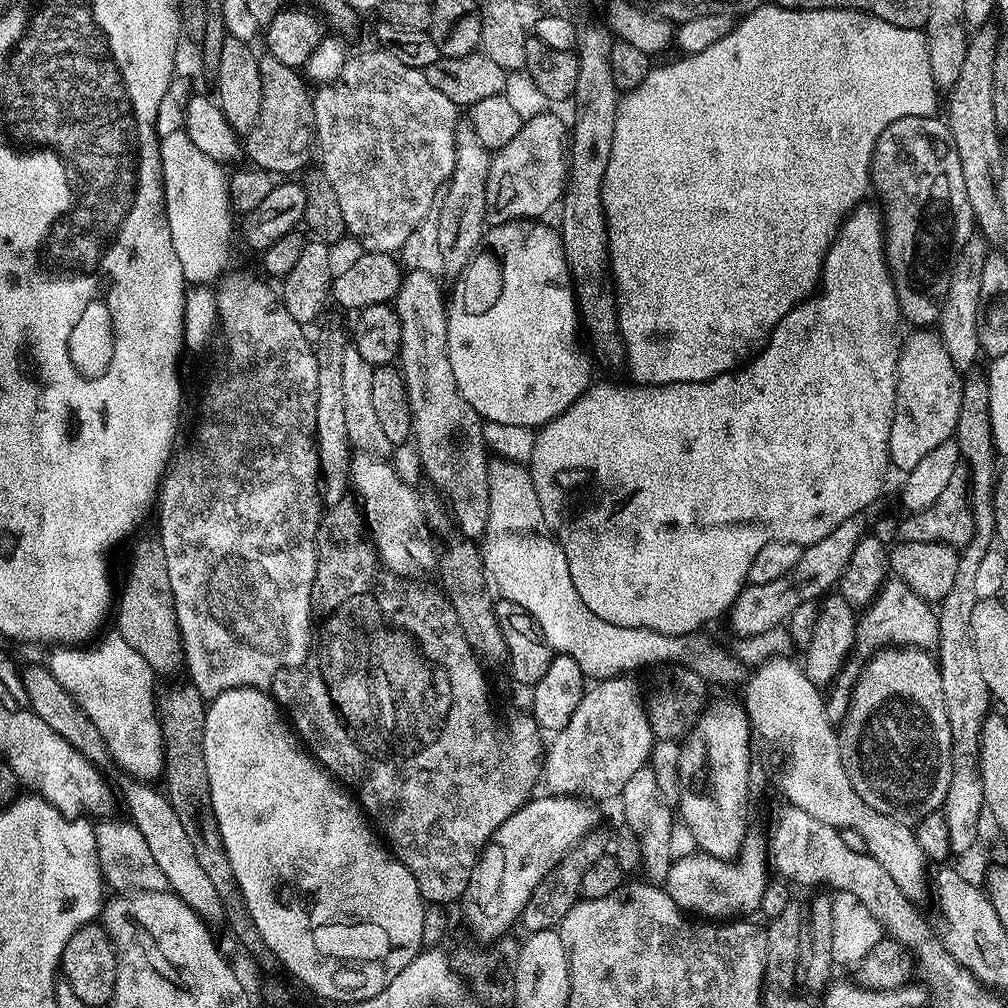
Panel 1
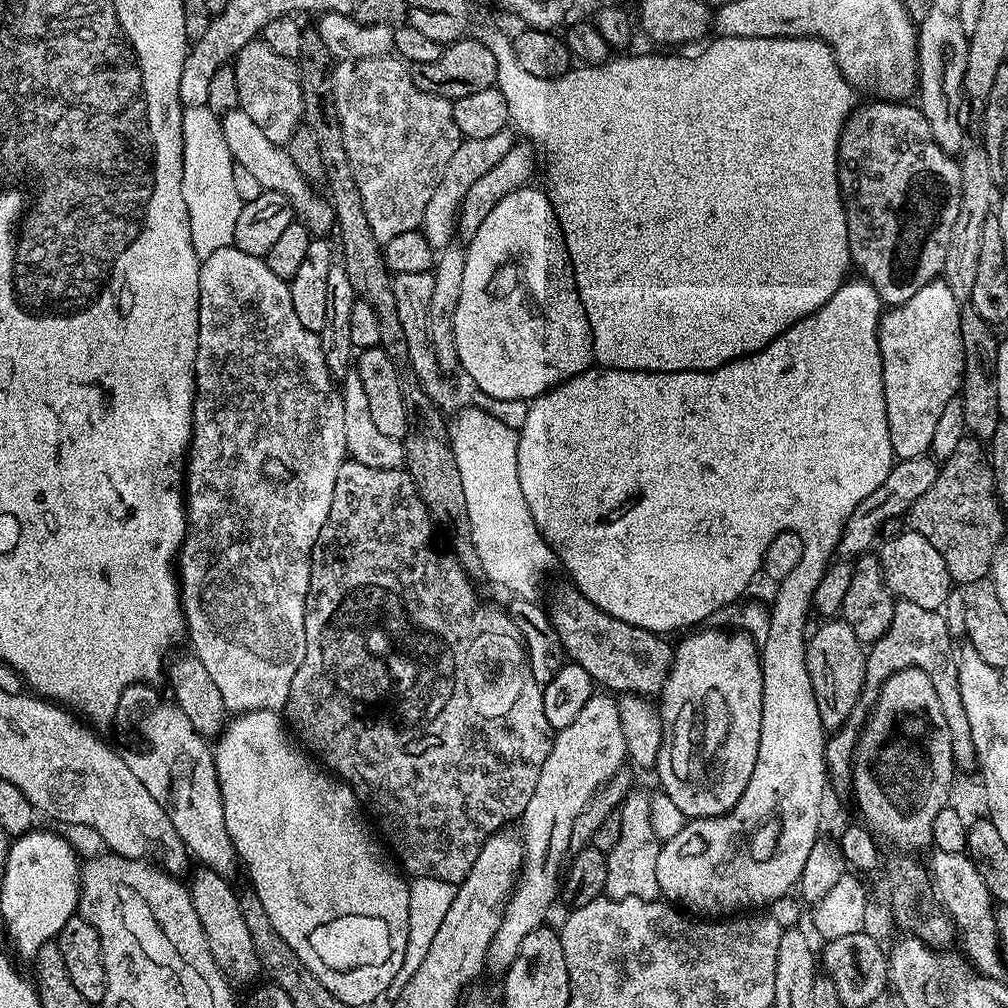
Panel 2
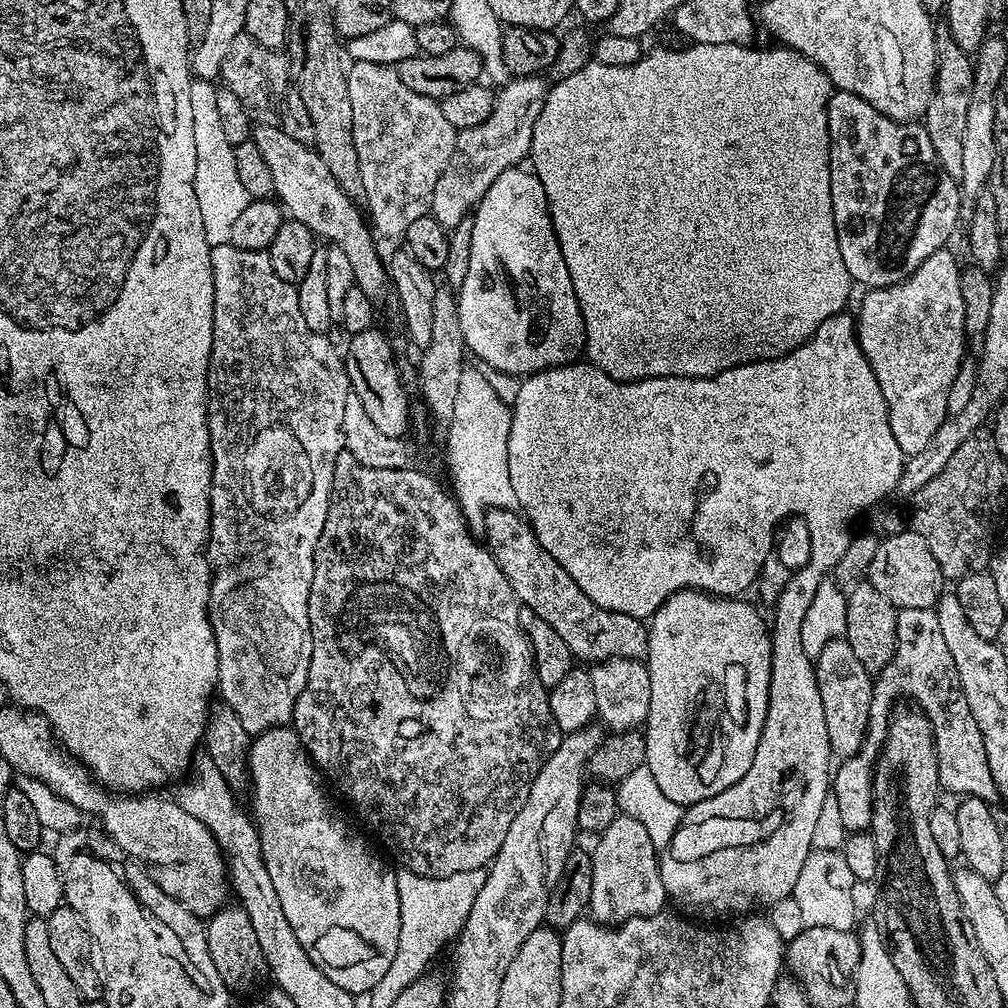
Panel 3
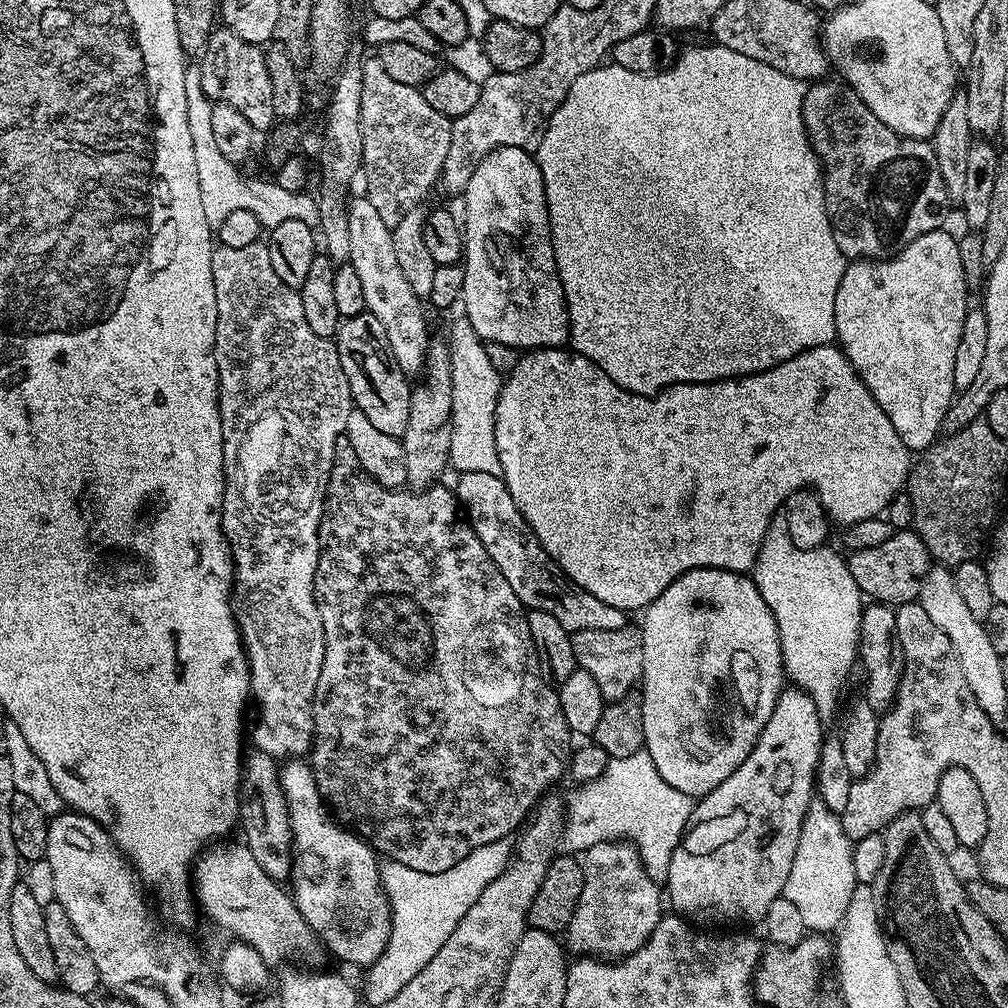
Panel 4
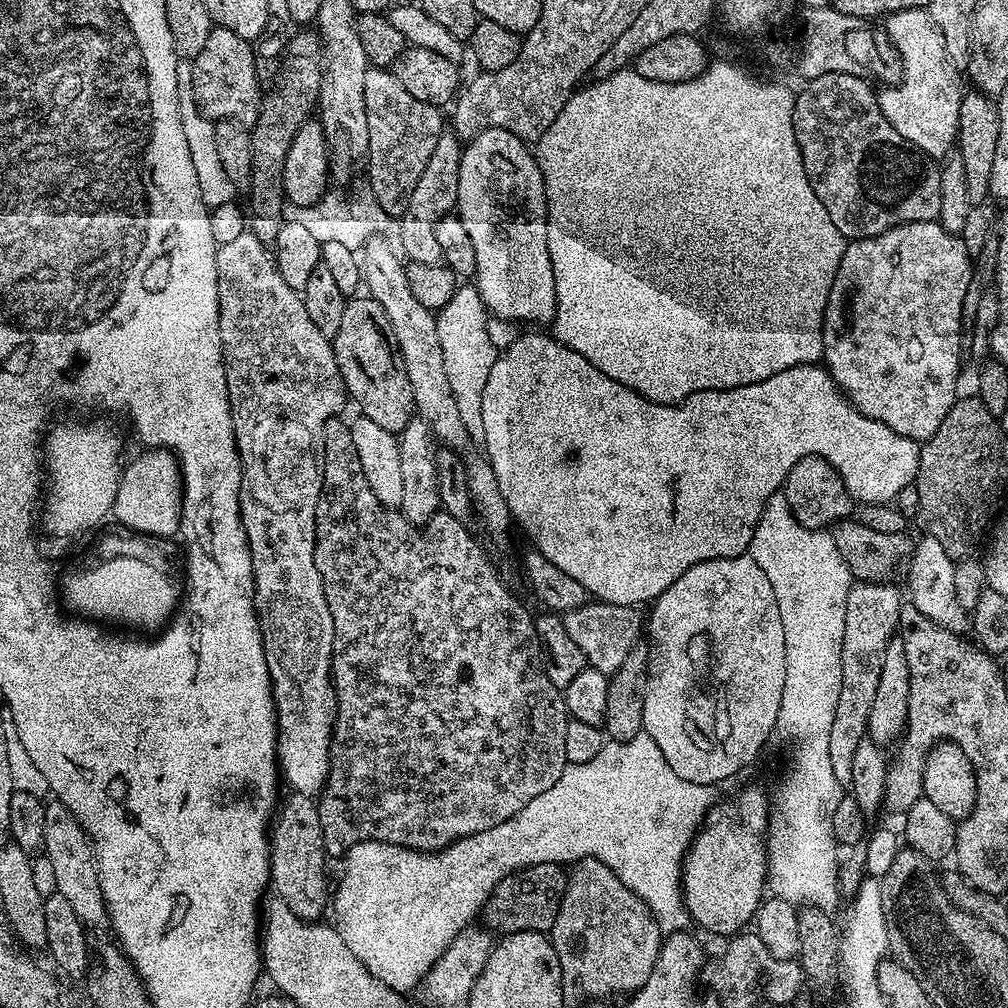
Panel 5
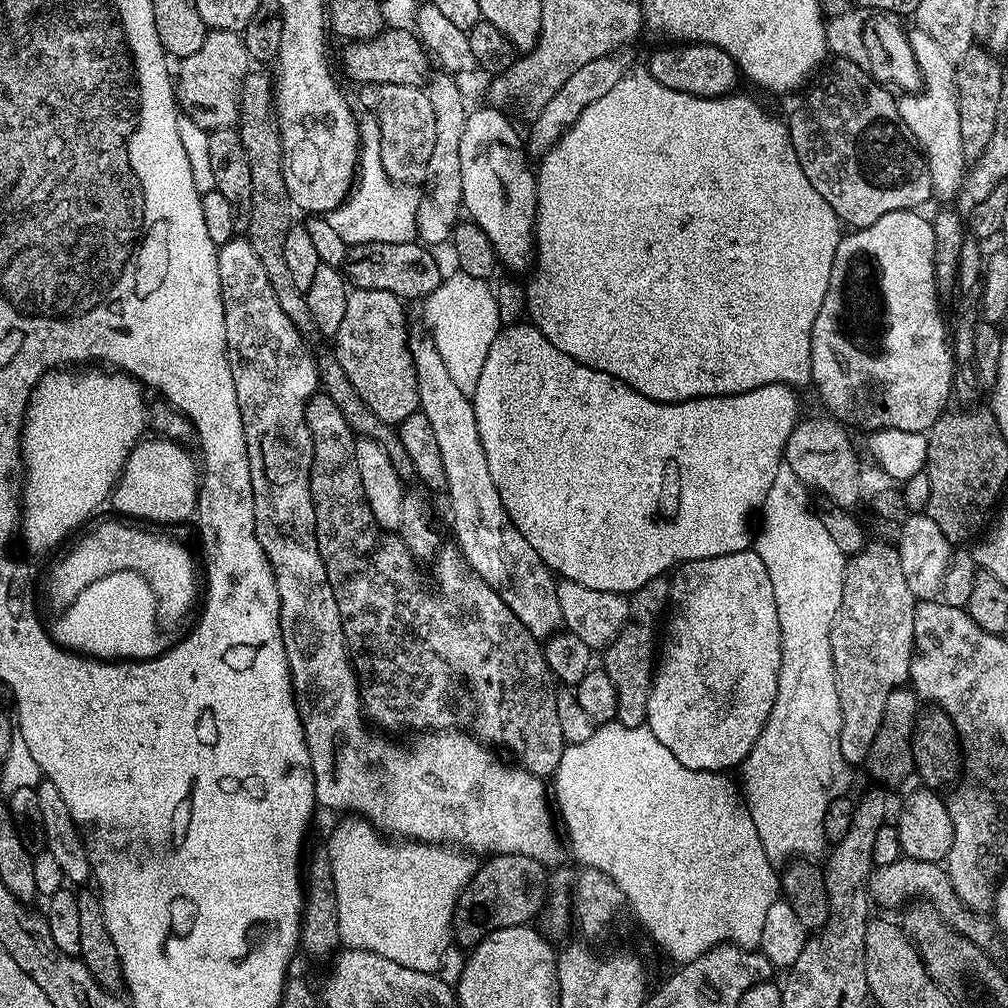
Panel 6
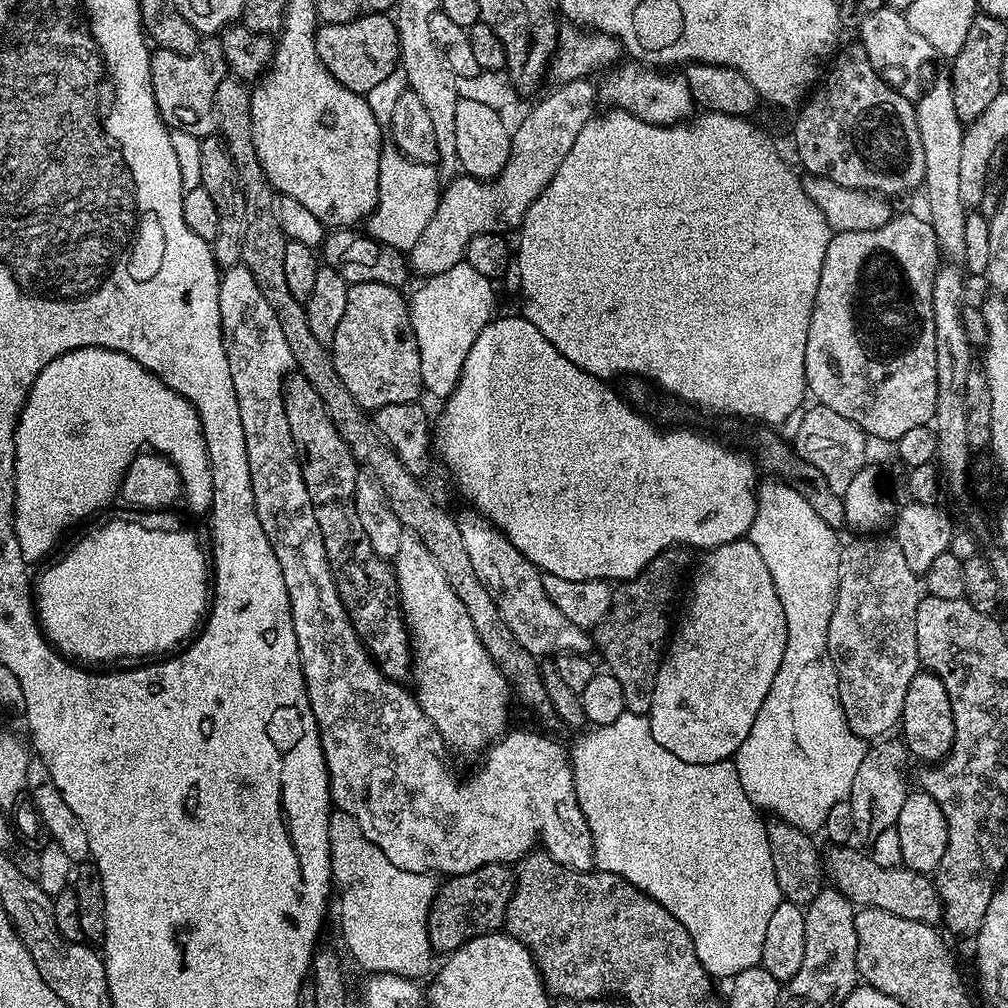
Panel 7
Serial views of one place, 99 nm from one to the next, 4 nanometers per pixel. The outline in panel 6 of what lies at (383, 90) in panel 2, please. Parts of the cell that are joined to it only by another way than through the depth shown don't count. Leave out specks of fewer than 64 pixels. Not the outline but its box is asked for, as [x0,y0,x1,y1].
[359,84,434,186]

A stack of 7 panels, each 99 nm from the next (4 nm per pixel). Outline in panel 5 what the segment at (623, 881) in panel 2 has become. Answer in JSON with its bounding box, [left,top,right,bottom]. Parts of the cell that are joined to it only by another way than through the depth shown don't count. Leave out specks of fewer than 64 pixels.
[550,858,662,1002]

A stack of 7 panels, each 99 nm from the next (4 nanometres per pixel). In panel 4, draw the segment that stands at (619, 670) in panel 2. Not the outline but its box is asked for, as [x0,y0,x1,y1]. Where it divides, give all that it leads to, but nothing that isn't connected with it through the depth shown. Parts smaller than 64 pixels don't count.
[454,471,627,634]

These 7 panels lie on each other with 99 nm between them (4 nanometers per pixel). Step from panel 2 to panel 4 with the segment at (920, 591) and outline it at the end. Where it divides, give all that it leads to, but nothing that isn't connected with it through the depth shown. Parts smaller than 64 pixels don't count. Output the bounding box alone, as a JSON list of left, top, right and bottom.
[847,530,930,606]

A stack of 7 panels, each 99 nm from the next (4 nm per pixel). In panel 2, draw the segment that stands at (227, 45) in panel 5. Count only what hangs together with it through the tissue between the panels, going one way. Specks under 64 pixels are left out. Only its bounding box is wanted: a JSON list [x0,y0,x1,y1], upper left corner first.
[234,38,306,146]

